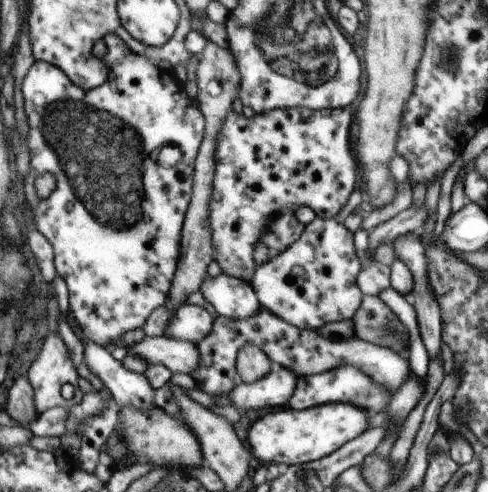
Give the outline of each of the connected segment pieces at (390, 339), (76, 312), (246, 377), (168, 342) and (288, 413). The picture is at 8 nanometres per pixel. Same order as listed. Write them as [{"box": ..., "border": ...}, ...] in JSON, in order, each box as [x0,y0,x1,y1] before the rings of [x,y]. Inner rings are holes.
[{"box":[351,295,409,357],"border":[[[362,295],[360,309],[351,320],[355,338],[370,344],[379,342],[381,346],[387,346],[405,357],[409,345],[408,332],[377,295]]]},{"box":[21,34,205,348],"border":[[[115,34],[105,36],[103,44],[105,44],[105,54],[100,60],[103,60],[105,66],[109,68],[109,74],[107,74],[107,80],[103,84],[92,90],[78,88],[71,81],[68,81],[68,77],[59,68],[47,64],[47,62],[34,60],[27,74],[25,74],[21,83],[21,93],[24,102],[23,110],[29,128],[26,134],[27,148],[29,148],[27,150],[29,166],[27,166],[22,190],[25,201],[33,212],[33,220],[35,220],[37,230],[47,238],[47,242],[51,246],[55,274],[64,281],[67,289],[69,314],[73,316],[73,320],[77,322],[77,326],[87,340],[99,344],[101,348],[107,348],[113,340],[121,338],[121,335],[125,332],[135,330],[135,328],[142,329],[145,320],[152,315],[152,312],[164,306],[165,300],[169,300],[169,288],[172,288],[173,280],[176,279],[176,271],[183,251],[181,232],[183,231],[184,216],[187,214],[188,205],[191,203],[193,195],[193,164],[194,160],[197,159],[197,152],[204,136],[205,124],[203,114],[199,112],[195,102],[187,98],[183,87],[177,82],[172,71],[159,69],[157,64],[152,63],[147,58],[131,54],[129,48],[123,44],[123,40],[119,40]],[[169,139],[173,144],[179,144],[181,160],[175,166],[161,168],[153,160],[153,155],[161,148],[163,142]],[[41,174],[51,174],[53,180],[55,180],[55,188],[47,198],[39,198],[33,187],[35,178],[41,176]]]},{"box":[236,342,270,384],"border":[[[243,342],[240,351],[236,355],[236,379],[245,384],[251,384],[259,378],[263,378],[270,370],[269,358],[261,348],[249,342]]]},{"box":[126,336,201,375],"border":[[[167,336],[144,337],[141,342],[131,344],[126,351],[133,356],[139,356],[147,365],[161,364],[171,373],[190,375],[197,370],[197,364],[201,364],[200,350],[196,344]]]},{"box":[247,402,368,467],"border":[[[329,402],[301,411],[287,406],[257,418],[247,432],[247,442],[250,452],[261,462],[281,467],[301,465],[320,460],[356,439],[367,430],[368,415],[365,410],[343,402]]]}]

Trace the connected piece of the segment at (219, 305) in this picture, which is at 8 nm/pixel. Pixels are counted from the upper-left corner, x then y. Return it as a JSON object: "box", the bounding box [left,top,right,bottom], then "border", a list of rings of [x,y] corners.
{"box":[198,272,260,320],"border":[[[223,272],[217,277],[206,276],[201,282],[198,292],[214,308],[217,315],[229,320],[247,320],[249,316],[255,316],[257,312],[260,312],[259,302],[257,302],[249,285],[233,278],[233,276],[223,274]]]}

